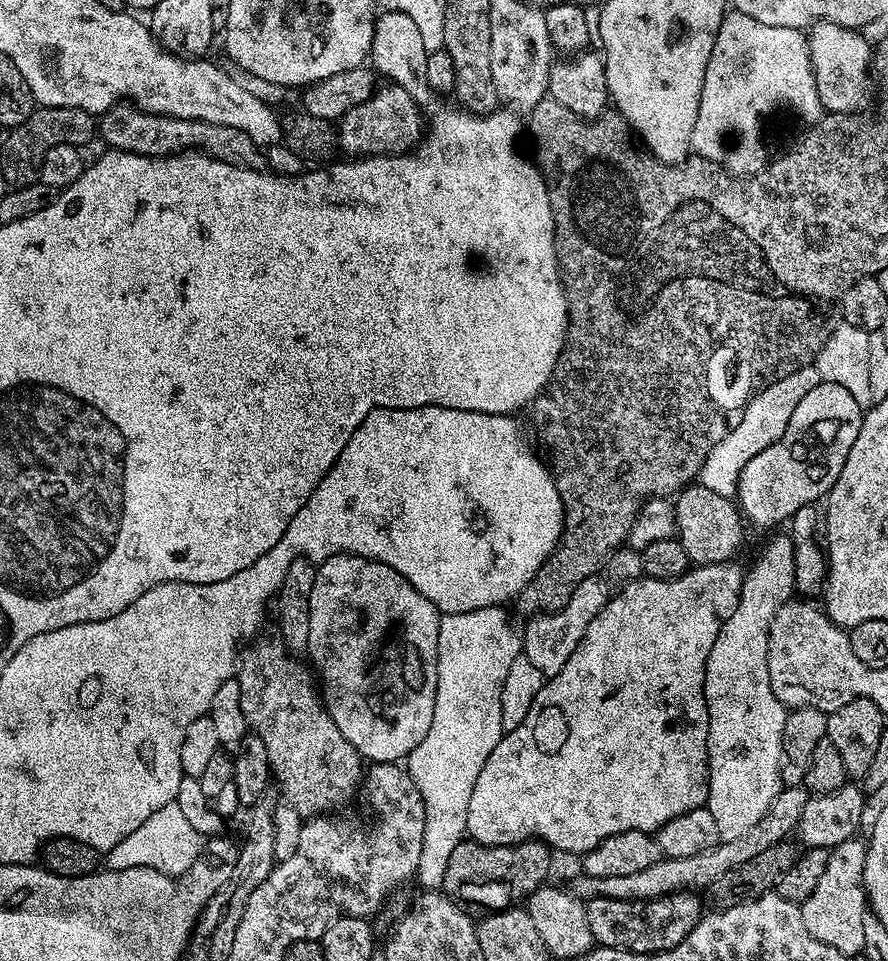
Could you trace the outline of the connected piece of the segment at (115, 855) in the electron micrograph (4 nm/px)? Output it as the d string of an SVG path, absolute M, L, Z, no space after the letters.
M173 802L162 806L162 810L154 810L154 814L150 814L150 818L146 818L146 822L138 826L138 830L133 830L126 838L122 838L122 842L118 842L118 846L109 850L106 864L111 870L149 868L179 878L185 872L192 871L192 865L204 851L205 843L206 838L198 834L198 830L194 830L190 822L186 822L182 810L178 810L178 806Z

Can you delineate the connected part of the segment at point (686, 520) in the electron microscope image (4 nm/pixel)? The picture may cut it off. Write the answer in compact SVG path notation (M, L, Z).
M699 482L681 488L675 497L674 532L693 565L729 563L744 544L744 528L746 521L733 497L714 494Z

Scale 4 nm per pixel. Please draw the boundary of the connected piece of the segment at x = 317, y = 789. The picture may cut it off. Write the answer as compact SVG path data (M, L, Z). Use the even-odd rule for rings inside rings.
M259 640L252 642L257 644L249 643L243 649L238 660L238 679L242 690L242 714L246 714L249 729L255 736L262 738L262 746L266 746L275 787L277 784L281 792L279 795L305 818L340 810L332 808L342 807L355 794L356 787L361 787L362 777L366 772L365 761L358 750L354 750L354 746L350 746L350 742L342 738L338 726L334 726L334 720L330 718L321 693L314 683L313 673L307 667L304 669L296 661L299 659L293 658L283 643L271 644L268 640Z

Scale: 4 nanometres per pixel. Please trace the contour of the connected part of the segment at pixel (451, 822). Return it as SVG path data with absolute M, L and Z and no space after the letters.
M497 606L444 614L440 618L434 722L430 722L426 738L422 738L422 742L418 742L418 746L414 746L414 750L406 757L406 770L414 786L418 786L418 794L422 794L426 810L426 834L422 834L422 854L418 857L415 875L415 879L420 880L419 887L424 890L436 890L443 885L450 854L454 854L454 846L465 839L468 830L466 810L470 806L474 782L478 782L478 774L482 774L486 758L494 754L494 746L498 746L505 734L501 716L502 690L510 674L510 666L522 656L522 636L518 628L512 625L508 610L507 607Z

